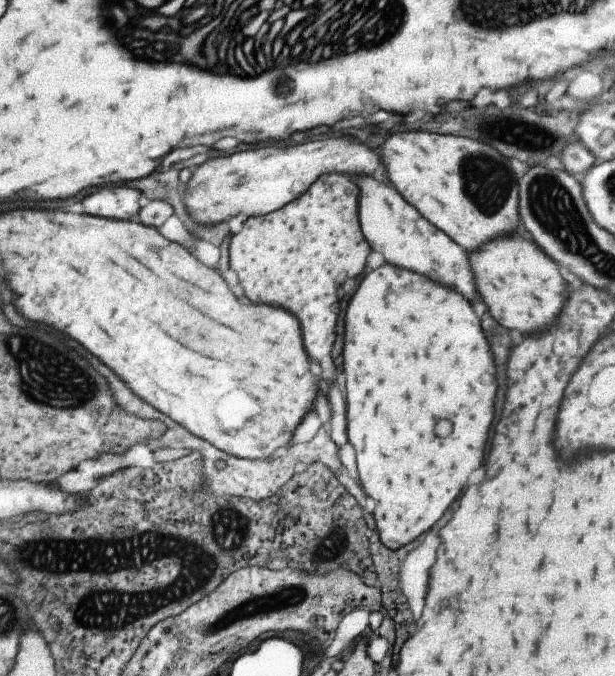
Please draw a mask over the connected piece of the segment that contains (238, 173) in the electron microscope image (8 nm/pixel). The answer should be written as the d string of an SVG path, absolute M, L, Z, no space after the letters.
M327 136L314 142L309 142L307 138L307 144L285 150L265 146L253 152L243 150L237 154L213 158L193 170L184 184L183 195L173 200L183 205L188 217L201 226L213 226L237 215L245 218L264 215L303 194L317 177L327 173L343 175L365 172L383 176L384 169L380 166L378 150L364 148L365 145L355 138Z

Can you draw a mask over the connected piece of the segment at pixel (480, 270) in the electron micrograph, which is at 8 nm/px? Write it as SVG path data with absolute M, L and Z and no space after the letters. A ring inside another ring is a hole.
M509 234L509 236L493 238L493 242L487 242L477 252L467 252L467 260L471 262L469 268L475 278L475 290L479 292L481 300L487 302L489 314L499 326L509 330L515 328L519 334L531 334L535 330L545 330L551 326L551 322L559 314L561 304L565 300L565 290L563 290L565 282L559 276L557 266L537 246L521 238L519 234Z

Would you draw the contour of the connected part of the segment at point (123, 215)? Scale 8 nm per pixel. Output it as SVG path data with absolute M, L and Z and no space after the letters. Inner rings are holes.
M127 186L101 188L81 200L81 212L115 220L135 220L142 201L140 192Z

